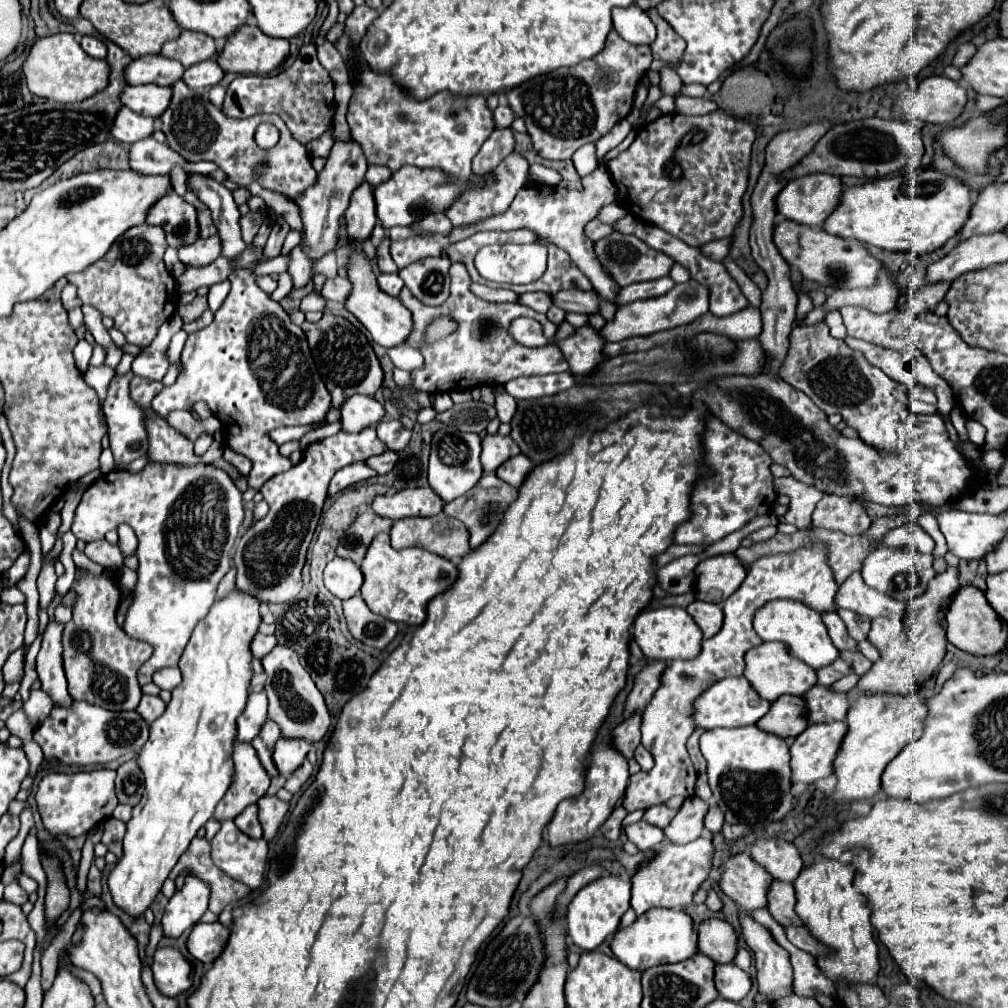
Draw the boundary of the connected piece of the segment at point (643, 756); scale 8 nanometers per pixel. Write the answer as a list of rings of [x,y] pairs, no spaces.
[[[639,746],[639,748],[635,750],[635,760],[639,762],[639,766],[641,766],[643,772],[645,772],[645,770],[651,770],[651,766],[655,764],[653,758],[651,758],[651,754],[649,754],[643,746]]]

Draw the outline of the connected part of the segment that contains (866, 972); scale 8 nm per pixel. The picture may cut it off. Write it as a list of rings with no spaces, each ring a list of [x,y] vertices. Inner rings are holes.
[[[821,858],[815,864],[803,868],[793,884],[797,892],[795,912],[801,916],[801,920],[807,924],[807,928],[817,940],[835,950],[835,954],[831,956],[817,958],[817,966],[825,972],[827,978],[831,978],[833,982],[845,978],[855,984],[859,982],[873,984],[879,972],[877,944],[871,930],[869,904],[867,900],[863,900],[859,892],[855,892],[853,876],[855,876],[855,862],[851,860]]]

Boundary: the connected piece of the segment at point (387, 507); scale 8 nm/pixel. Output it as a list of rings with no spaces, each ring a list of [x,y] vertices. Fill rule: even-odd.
[[[407,488],[393,496],[377,496],[373,502],[373,512],[391,520],[401,520],[407,516],[435,516],[443,510],[443,500],[427,488]]]

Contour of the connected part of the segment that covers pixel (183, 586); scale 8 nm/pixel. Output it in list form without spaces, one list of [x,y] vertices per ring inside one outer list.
[[[149,462],[141,472],[113,470],[99,480],[95,480],[81,498],[71,532],[85,542],[103,540],[109,530],[115,530],[119,524],[129,524],[137,532],[139,540],[139,576],[133,590],[133,600],[127,608],[127,616],[123,622],[123,630],[127,636],[149,642],[155,652],[139,670],[141,686],[153,682],[153,674],[163,668],[177,666],[181,652],[195,628],[195,624],[207,614],[209,606],[215,602],[215,592],[221,578],[231,568],[231,548],[239,534],[243,522],[243,504],[241,492],[233,484],[231,476],[215,468],[213,464],[195,464],[195,466],[175,466],[175,464],[159,464]]]

